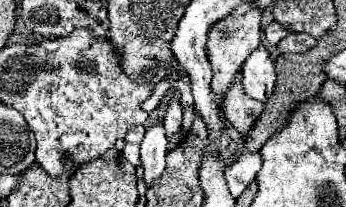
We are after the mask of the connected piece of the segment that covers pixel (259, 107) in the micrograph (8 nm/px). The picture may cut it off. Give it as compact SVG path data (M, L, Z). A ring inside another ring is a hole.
M241 71L235 75L233 83L229 85L229 91L221 99L221 109L225 113L225 119L241 133L247 135L253 121L263 111L263 103L257 103L257 99L249 99L245 95L245 89L241 87Z

